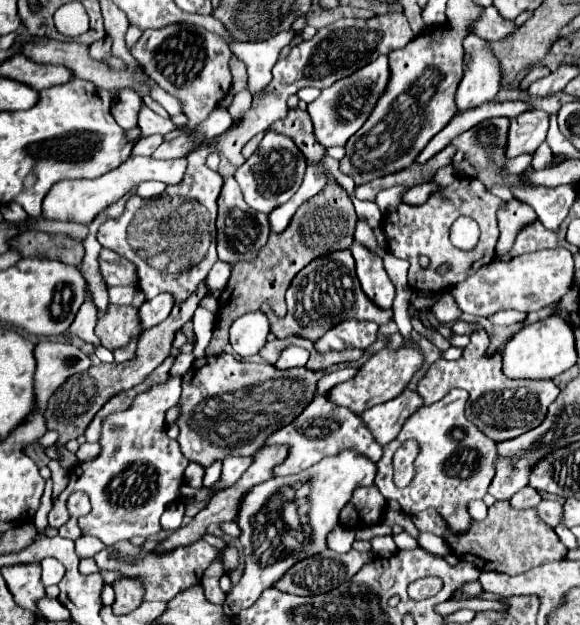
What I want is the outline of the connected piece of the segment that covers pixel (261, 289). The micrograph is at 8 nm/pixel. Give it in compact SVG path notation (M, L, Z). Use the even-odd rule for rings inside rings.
M328 183L322 193L312 197L308 203L304 203L296 211L296 215L290 221L290 225L286 227L286 231L282 231L278 235L274 233L268 237L268 245L264 245L260 249L260 253L254 261L236 263L232 269L232 277L230 277L222 297L218 299L218 305L220 305L218 319L216 319L214 335L206 349L206 355L222 353L224 347L228 345L228 329L234 323L234 319L244 313L256 311L262 303L268 303L278 317L284 317L286 315L284 293L286 293L292 277L304 265L308 265L312 259L322 257L324 253L348 249L354 241L356 221L358 221L358 217L356 217L356 211L354 211L354 205L352 205L352 199L348 197L348 193L344 193L344 189L340 189L338 185Z

